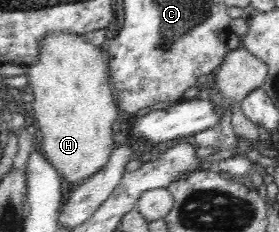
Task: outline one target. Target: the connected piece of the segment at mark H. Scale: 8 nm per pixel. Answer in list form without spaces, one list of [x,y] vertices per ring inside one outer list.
[[[52,34],[42,42],[42,54],[34,64],[27,65],[25,75],[28,78],[27,90],[34,95],[32,108],[36,134],[42,138],[48,162],[60,172],[60,176],[64,176],[66,182],[88,180],[109,161],[112,148],[117,144],[112,136],[112,124],[121,112],[113,96],[108,61],[102,50],[86,41],[84,35]]]

